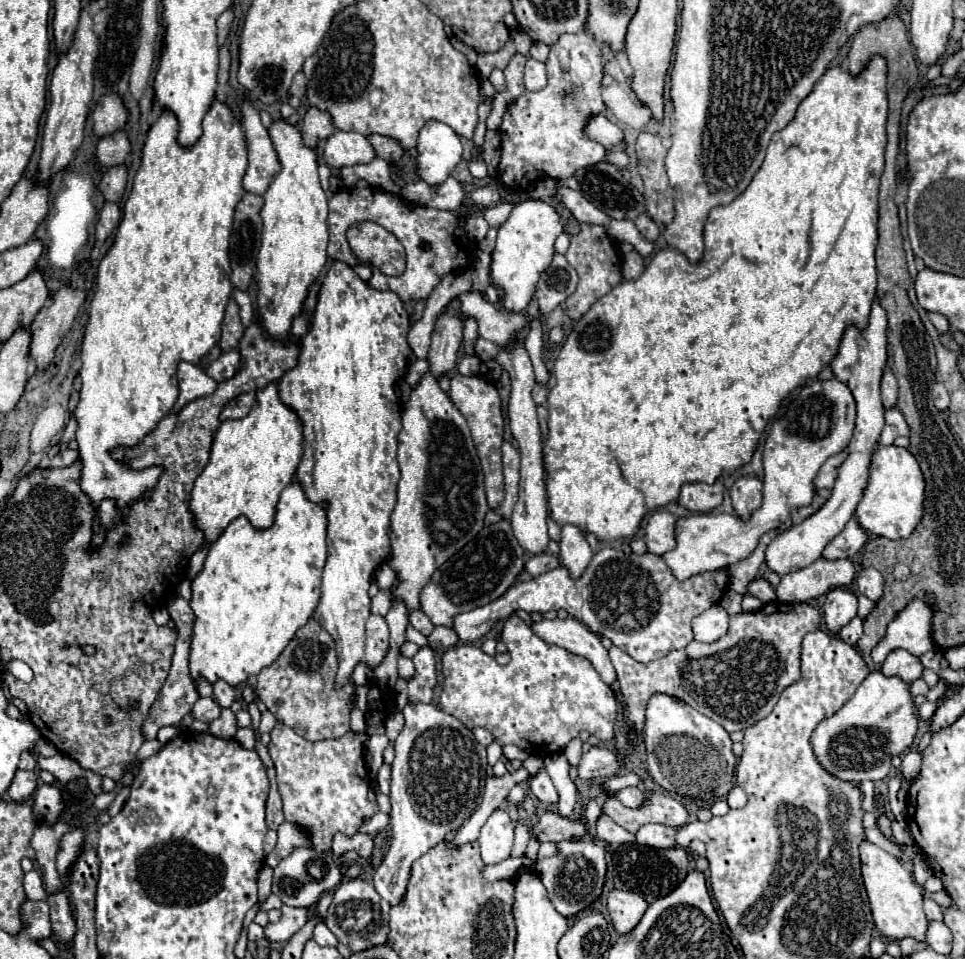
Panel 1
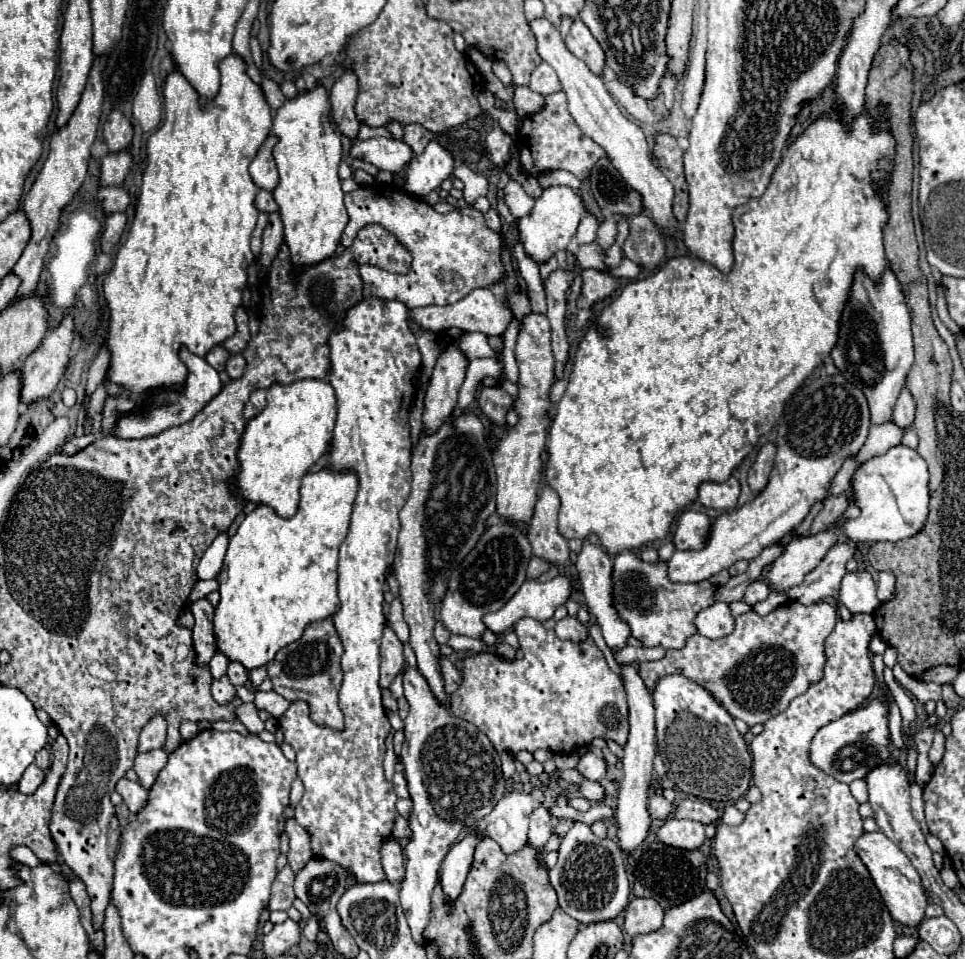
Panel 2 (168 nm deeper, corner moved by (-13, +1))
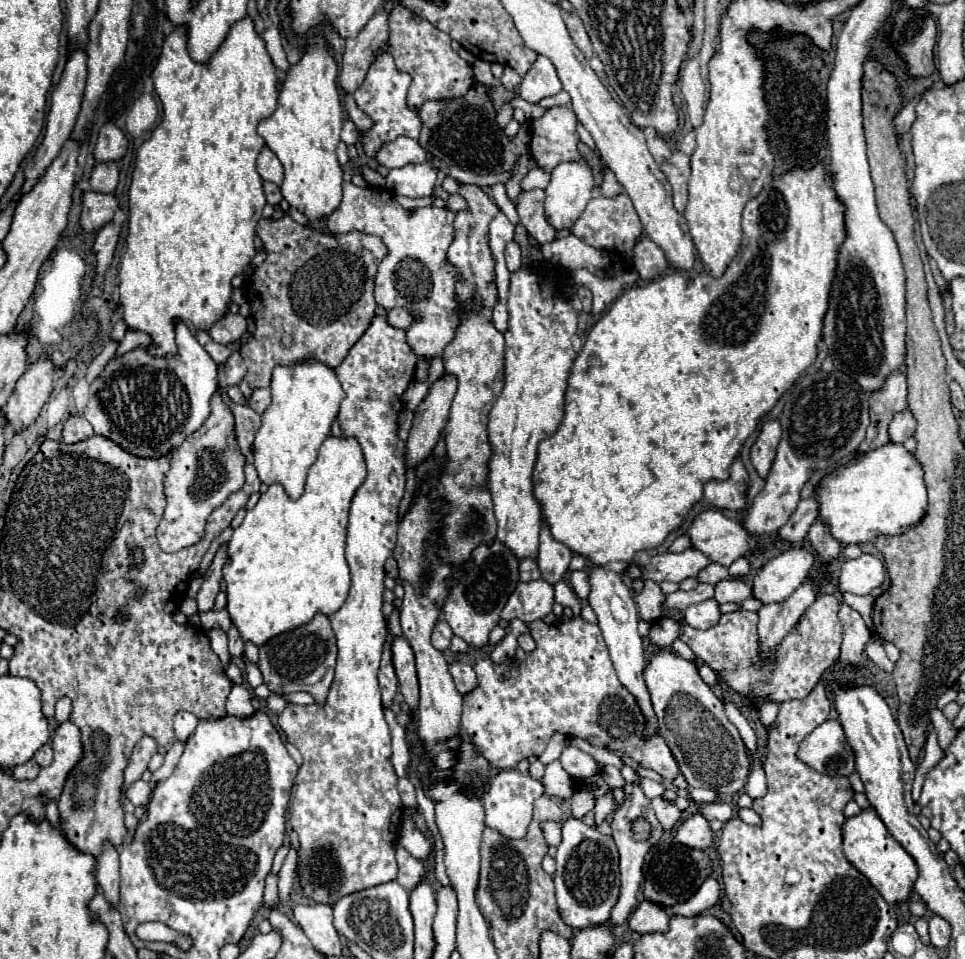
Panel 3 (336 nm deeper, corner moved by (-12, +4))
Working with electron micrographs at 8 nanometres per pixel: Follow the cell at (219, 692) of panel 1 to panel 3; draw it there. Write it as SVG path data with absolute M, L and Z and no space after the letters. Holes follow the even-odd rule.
M231 624L227 636L229 636L229 652L231 652L231 656L233 656L233 658L241 656L241 654L243 654L243 638L241 638L237 626Z

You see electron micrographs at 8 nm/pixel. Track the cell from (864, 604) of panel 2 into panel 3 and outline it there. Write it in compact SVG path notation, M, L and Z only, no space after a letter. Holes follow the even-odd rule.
M861 554L855 560L845 560L839 574L839 590L857 596L869 594L885 580L885 564L873 554Z

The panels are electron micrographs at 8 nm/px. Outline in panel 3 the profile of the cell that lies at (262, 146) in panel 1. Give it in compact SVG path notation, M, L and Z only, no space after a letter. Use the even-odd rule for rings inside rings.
M265 146L257 158L257 172L263 180L269 180L273 184L281 184L283 182L283 166L279 162L279 158Z

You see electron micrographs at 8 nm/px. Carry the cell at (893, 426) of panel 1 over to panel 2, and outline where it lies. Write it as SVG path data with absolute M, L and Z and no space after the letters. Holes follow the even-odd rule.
M886 423L886 425L872 425L866 443L862 445L862 449L858 453L854 453L854 461L856 467L864 465L868 459L886 453L890 447L896 447L902 441L902 435L906 431L914 429L910 427L898 427L896 423Z

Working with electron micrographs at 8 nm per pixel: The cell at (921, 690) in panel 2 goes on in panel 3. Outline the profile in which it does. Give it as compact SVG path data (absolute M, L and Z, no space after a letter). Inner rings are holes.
M869 640L869 644L865 646L865 654L881 668L881 670L885 670L885 672L891 672L893 670L893 662L887 658L887 654L885 654L885 650L883 650L883 644L879 642L879 640Z

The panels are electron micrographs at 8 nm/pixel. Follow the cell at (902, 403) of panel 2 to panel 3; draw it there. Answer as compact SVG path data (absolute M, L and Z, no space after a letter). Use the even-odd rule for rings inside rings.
M903 410L901 414L895 414L895 418L889 424L889 438L891 442L899 442L903 444L909 436L913 436L915 432L915 418L909 410Z

